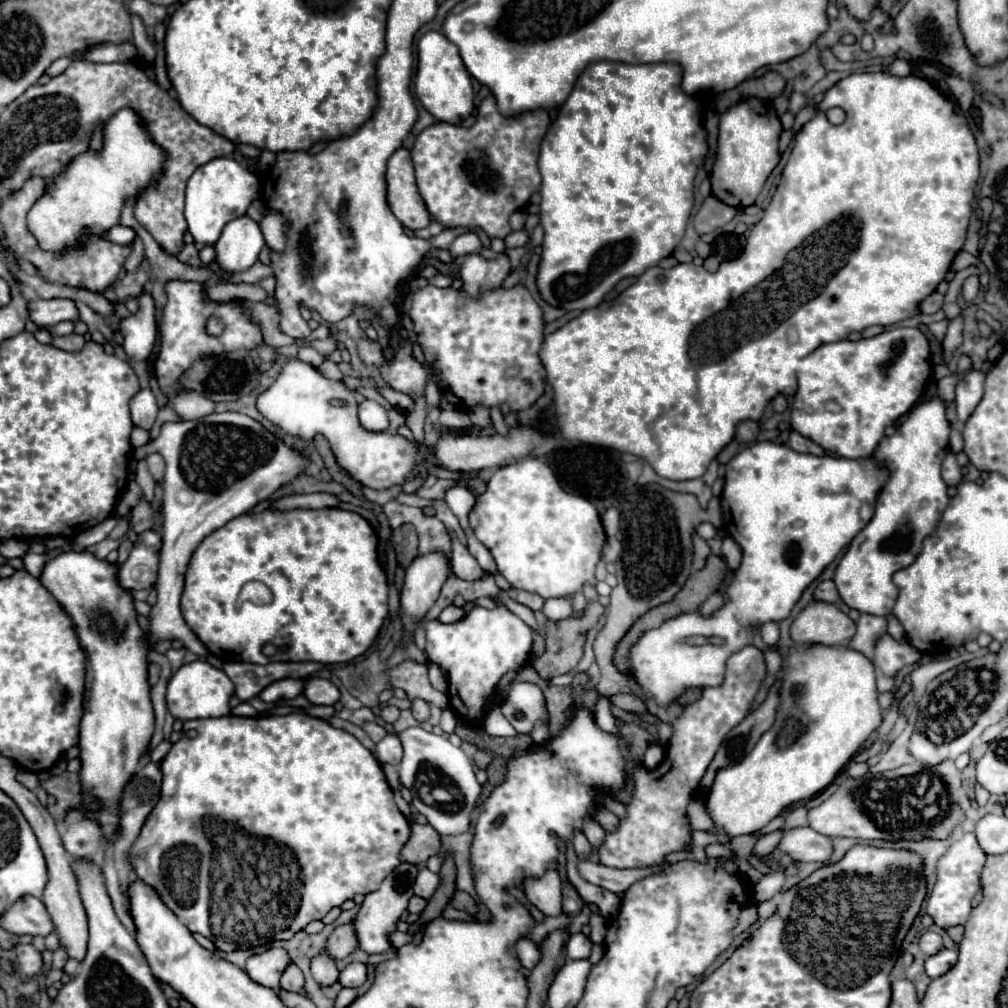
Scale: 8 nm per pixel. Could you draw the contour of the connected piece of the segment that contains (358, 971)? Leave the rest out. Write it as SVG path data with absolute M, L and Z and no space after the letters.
M352 961L348 963L342 971L340 971L340 979L342 987L360 987L366 981L366 965L360 961Z

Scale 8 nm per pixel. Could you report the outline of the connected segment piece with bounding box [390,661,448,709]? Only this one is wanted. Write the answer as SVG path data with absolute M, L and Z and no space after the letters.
M404 661L396 669L390 671L390 683L392 683L392 687L404 689L406 697L410 701L424 699L442 709L446 709L446 705L448 705L448 697L430 685L426 665L420 665L414 661Z

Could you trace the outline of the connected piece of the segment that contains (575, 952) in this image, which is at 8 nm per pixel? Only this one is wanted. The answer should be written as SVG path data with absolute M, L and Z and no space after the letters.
M584 933L570 935L570 941L566 945L566 957L568 959L588 959L592 949L592 941Z

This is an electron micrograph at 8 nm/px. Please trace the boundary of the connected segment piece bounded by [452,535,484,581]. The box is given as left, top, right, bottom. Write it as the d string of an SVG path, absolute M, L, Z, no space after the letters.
M452 535L452 571L456 573L456 577L464 581L476 581L484 577L484 569L470 555L470 551L456 539L456 535Z

